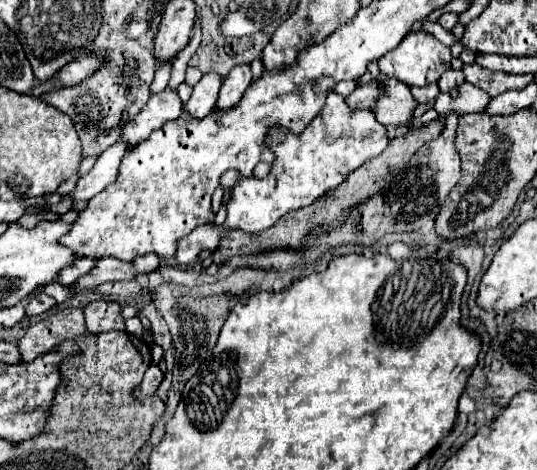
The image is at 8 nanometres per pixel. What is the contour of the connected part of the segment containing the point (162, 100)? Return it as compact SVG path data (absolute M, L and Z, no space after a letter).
M166 87L162 93L150 97L150 101L142 107L142 111L134 117L134 121L122 127L122 137L130 145L138 145L148 139L152 131L160 129L166 121L172 121L180 115L180 97L176 89Z

